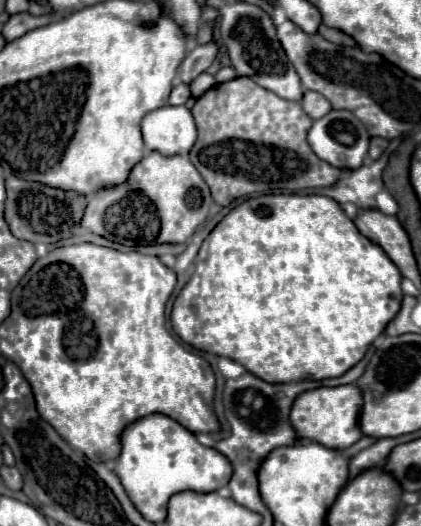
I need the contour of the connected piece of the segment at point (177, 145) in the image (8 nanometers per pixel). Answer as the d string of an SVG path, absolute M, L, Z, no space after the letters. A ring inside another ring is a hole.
M165 105L147 113L141 131L145 147L161 155L187 155L197 139L193 115L185 105Z

